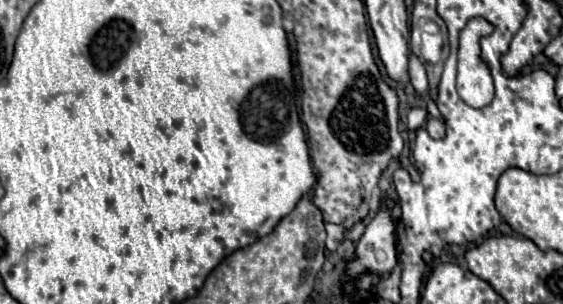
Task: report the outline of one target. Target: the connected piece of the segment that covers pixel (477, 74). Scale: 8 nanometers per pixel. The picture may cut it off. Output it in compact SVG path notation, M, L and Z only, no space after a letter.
M481 17L470 20L460 33L456 88L459 97L472 107L488 105L495 88L486 63L482 63L479 41L494 27Z

